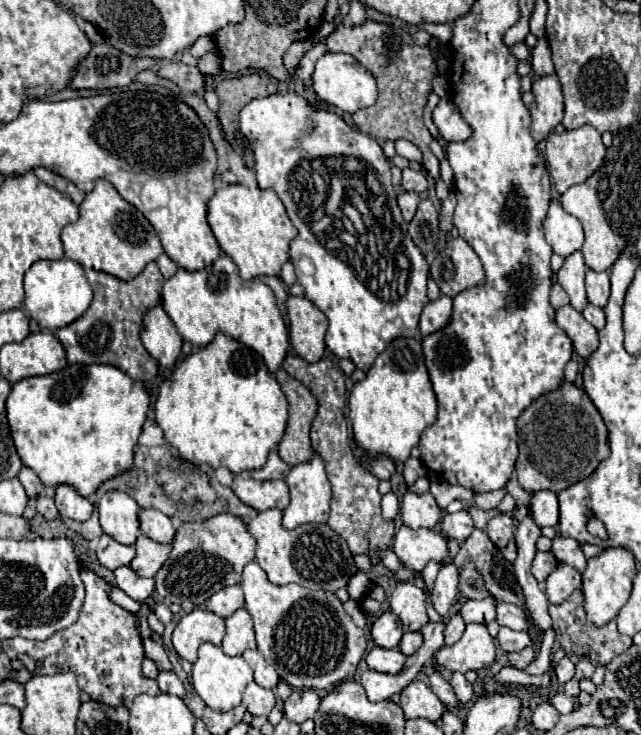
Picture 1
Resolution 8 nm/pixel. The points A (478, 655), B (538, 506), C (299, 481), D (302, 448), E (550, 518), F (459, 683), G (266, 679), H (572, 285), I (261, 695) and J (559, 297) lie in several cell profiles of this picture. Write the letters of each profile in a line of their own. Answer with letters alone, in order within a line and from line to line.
A
B E
C
D
F
G
H
I
J

